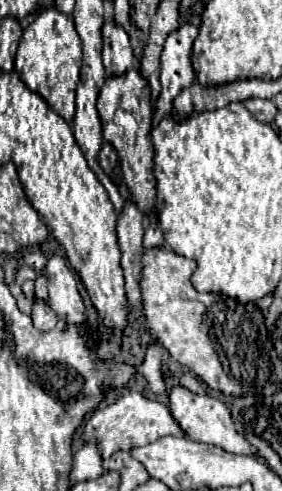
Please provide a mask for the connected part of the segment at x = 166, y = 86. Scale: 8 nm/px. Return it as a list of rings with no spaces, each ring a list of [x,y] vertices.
[[[183,23],[173,31],[161,53],[161,95],[153,111],[153,127],[173,111],[173,101],[183,87],[189,87],[195,81],[195,71],[191,65],[193,41],[197,37],[197,27]]]

